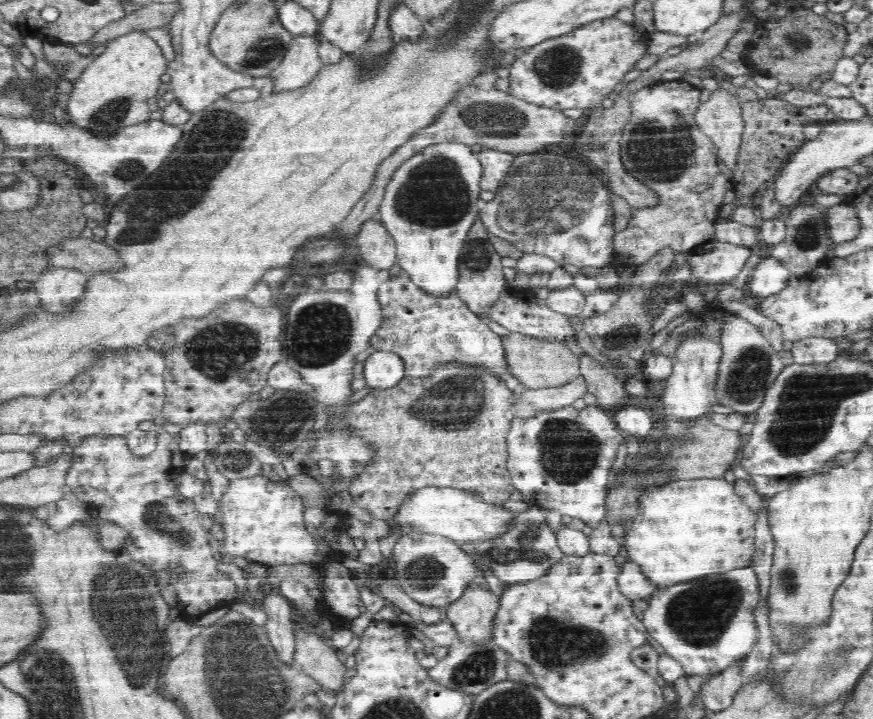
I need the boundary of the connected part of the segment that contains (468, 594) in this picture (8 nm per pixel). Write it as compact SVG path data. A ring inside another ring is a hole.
M469 584L461 598L446 607L447 620L454 625L459 640L464 643L492 641L493 620L499 610L499 601L499 596L494 595L486 585Z

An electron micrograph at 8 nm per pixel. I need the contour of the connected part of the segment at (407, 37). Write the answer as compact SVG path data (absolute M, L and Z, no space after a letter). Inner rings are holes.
M400 4L390 11L389 28L394 42L415 41L424 32L424 20Z

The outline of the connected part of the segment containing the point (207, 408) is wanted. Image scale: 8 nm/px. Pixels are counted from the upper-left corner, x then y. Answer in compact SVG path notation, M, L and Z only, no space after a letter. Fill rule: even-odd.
M234 298L230 300L230 304L222 304L218 306L216 310L212 310L210 314L206 314L200 319L188 319L183 322L174 324L174 337L175 346L166 355L163 356L165 359L166 371L164 373L165 381L165 392L166 392L166 403L162 408L162 413L167 422L174 424L182 424L182 426L188 426L190 422L210 422L210 420L220 420L224 416L230 416L242 402L244 402L248 396L257 394L265 386L267 386L267 374L275 366L276 363L281 362L284 359L284 324L285 316L282 310L274 308L274 306L252 306L250 301L246 298Z

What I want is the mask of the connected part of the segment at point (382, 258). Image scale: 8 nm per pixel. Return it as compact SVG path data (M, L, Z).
M377 217L361 226L353 245L360 248L360 256L365 262L376 269L386 270L397 264L394 239Z

